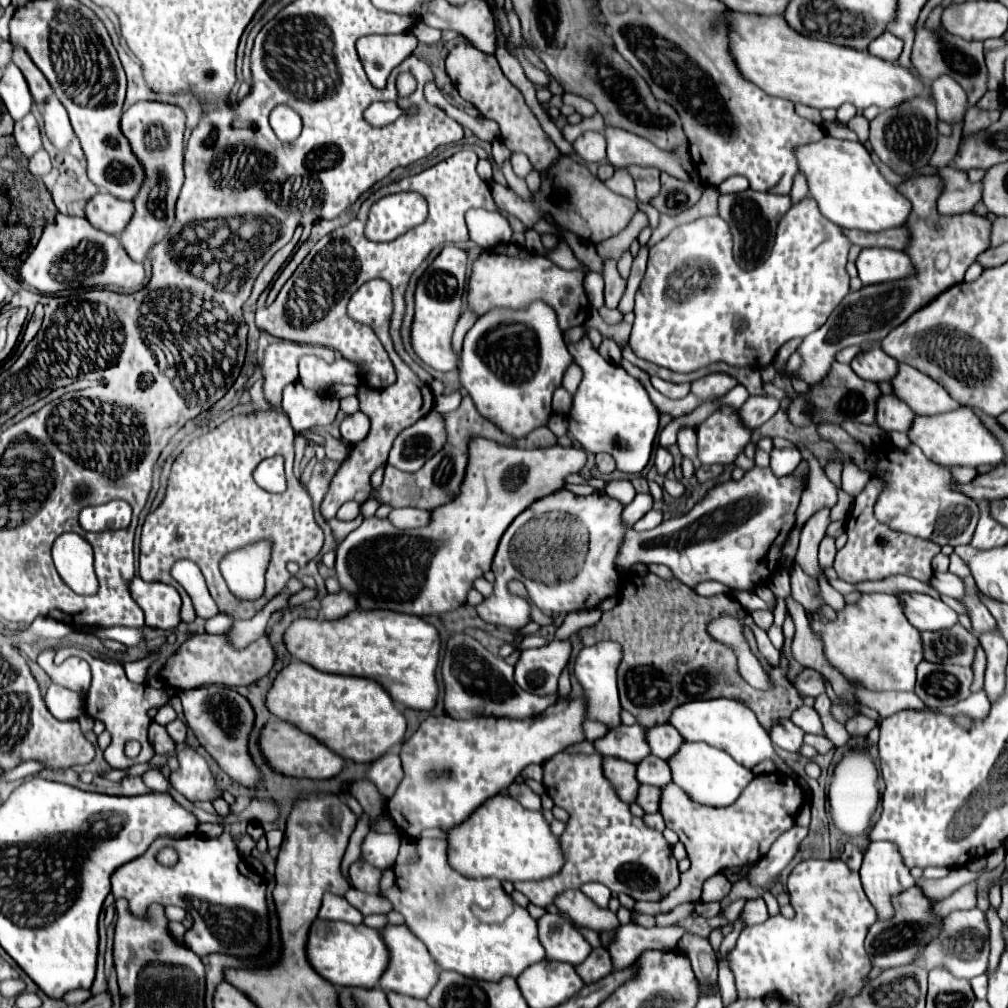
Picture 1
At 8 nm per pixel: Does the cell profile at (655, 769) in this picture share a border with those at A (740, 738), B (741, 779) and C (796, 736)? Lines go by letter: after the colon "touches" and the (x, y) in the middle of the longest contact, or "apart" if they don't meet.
A: apart
B: touches (671, 772)
C: apart

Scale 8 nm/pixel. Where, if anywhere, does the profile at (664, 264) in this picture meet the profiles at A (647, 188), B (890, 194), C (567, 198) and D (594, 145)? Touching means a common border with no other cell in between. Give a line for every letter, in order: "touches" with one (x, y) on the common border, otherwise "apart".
A: apart
B: touches (822, 215)
C: apart
D: apart

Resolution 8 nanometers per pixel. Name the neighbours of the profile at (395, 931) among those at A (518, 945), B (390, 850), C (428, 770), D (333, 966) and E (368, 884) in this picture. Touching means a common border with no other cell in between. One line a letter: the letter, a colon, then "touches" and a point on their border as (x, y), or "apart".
A: touches (424, 945)
B: apart
C: apart
D: touches (390, 956)
E: apart

